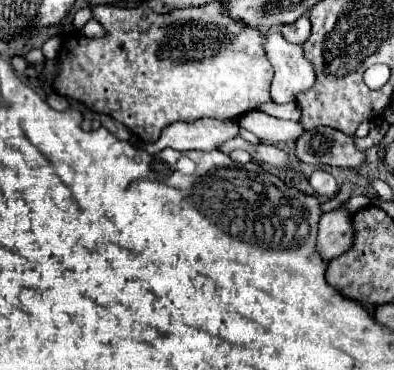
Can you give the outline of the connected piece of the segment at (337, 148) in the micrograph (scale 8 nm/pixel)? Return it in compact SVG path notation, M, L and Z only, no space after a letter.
M318 126L316 130L304 132L296 140L296 156L308 164L330 164L330 166L344 166L344 168L360 168L366 162L366 152L356 148L354 136L348 136L328 126Z

